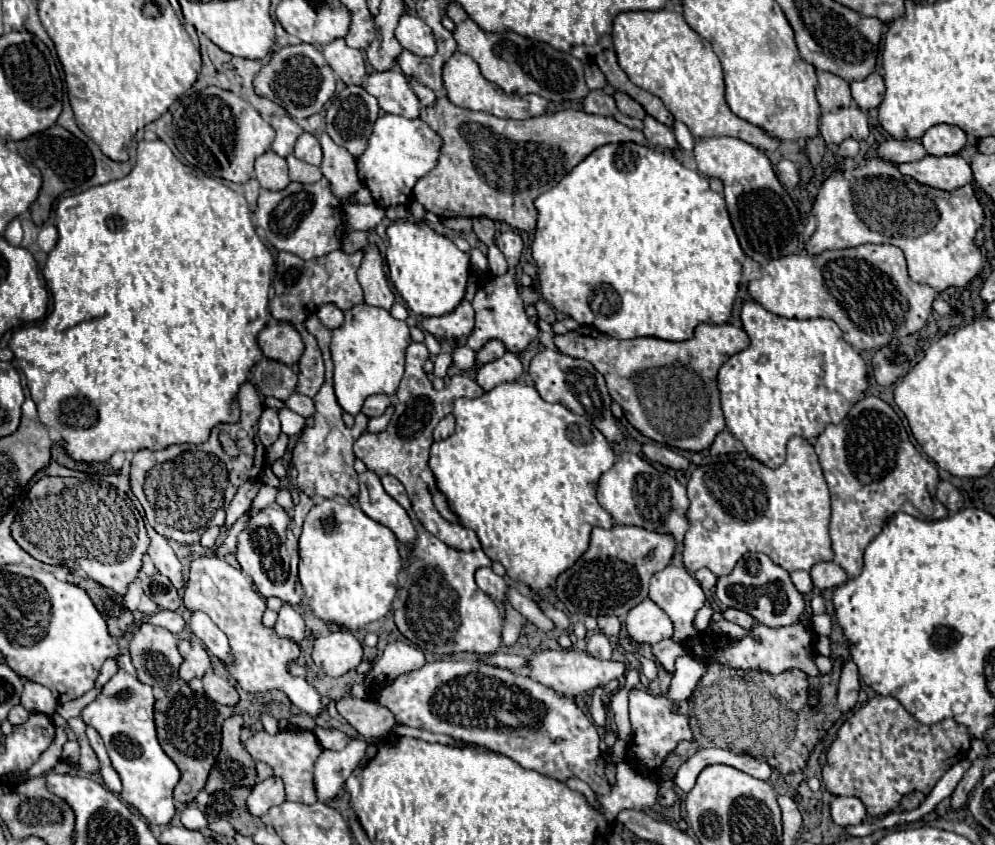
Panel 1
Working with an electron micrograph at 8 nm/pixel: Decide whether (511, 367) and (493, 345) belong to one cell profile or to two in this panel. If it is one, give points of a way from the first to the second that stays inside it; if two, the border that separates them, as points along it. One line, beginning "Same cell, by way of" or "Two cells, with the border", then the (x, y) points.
Two cells, with the border (476, 366), (489, 364), (494, 362), (494, 360), (498, 360), (498, 358), (502, 358), (507, 349)

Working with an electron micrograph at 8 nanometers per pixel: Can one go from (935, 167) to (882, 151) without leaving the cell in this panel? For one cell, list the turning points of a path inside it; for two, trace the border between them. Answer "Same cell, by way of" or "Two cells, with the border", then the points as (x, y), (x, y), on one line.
Two cells, with the border (897, 165), (908, 162), (915, 162), (921, 160), (922, 158), (924, 158), (924, 156), (927, 155)

